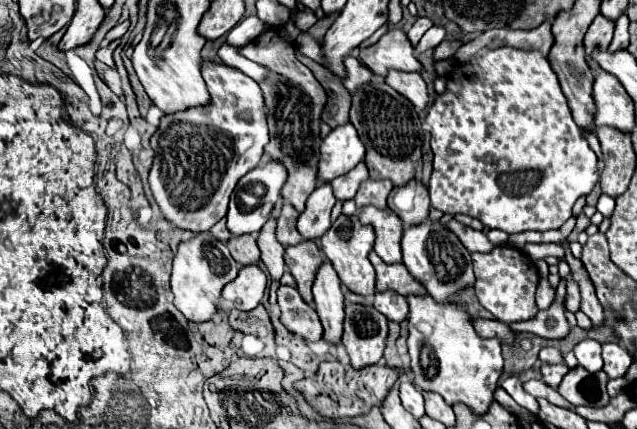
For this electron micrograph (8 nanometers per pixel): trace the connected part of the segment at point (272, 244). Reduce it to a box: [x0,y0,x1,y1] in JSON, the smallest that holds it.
[258,204,284,302]

